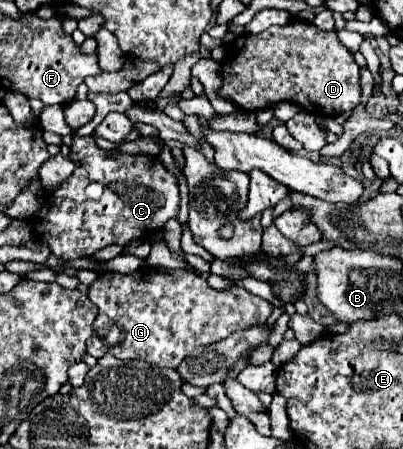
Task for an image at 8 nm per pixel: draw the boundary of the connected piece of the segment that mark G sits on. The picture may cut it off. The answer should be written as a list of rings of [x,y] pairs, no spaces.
[[[144,267],[134,273],[114,273],[100,271],[96,281],[88,287],[90,301],[100,309],[96,321],[92,323],[94,335],[88,339],[88,353],[96,359],[104,355],[114,355],[118,359],[140,359],[152,361],[158,367],[178,367],[182,359],[202,345],[212,345],[216,341],[226,339],[234,331],[250,329],[254,325],[264,325],[272,313],[272,305],[244,287],[234,285],[234,289],[216,291],[208,287],[202,275],[196,275],[186,269],[152,269]]]

